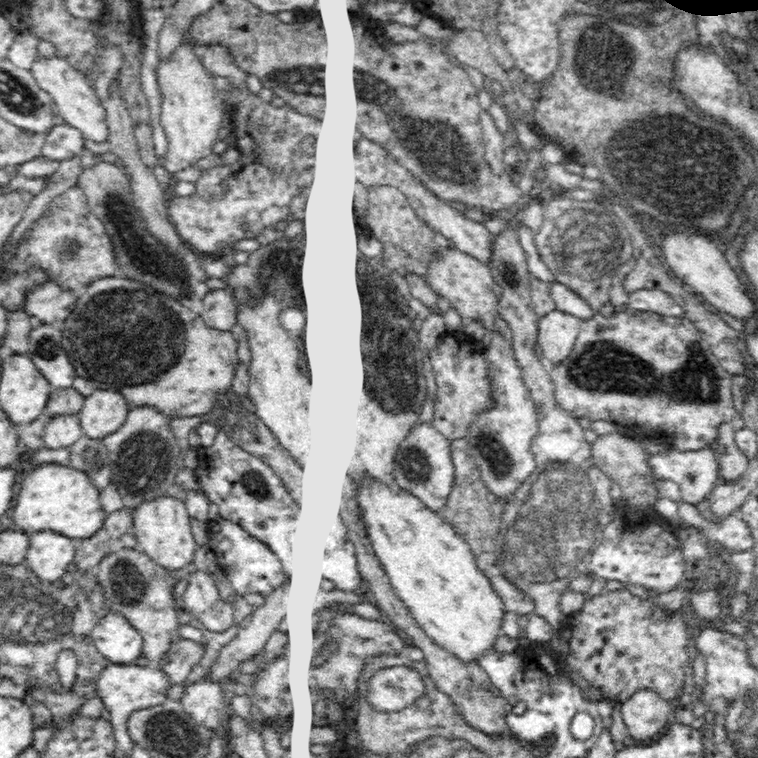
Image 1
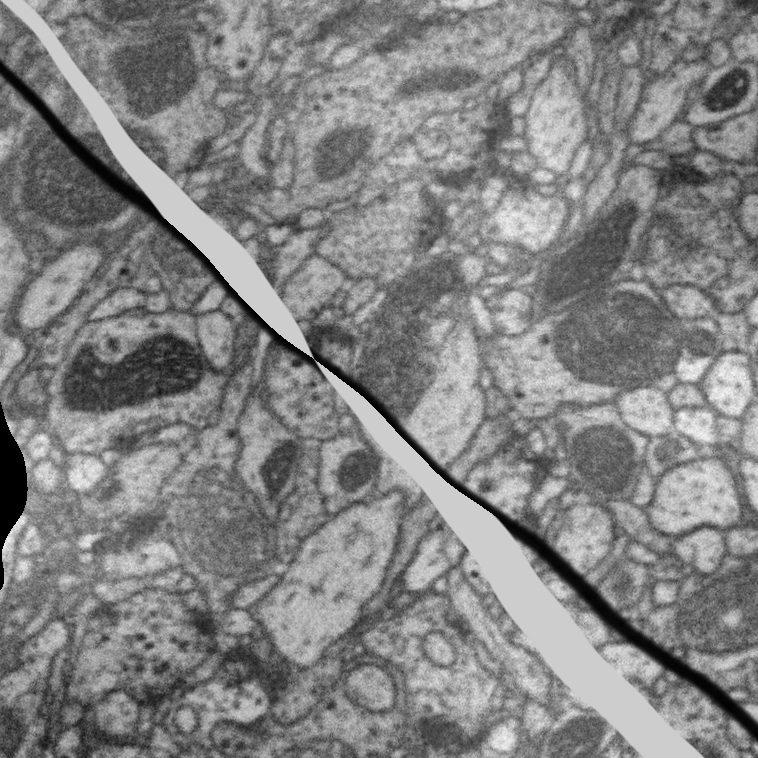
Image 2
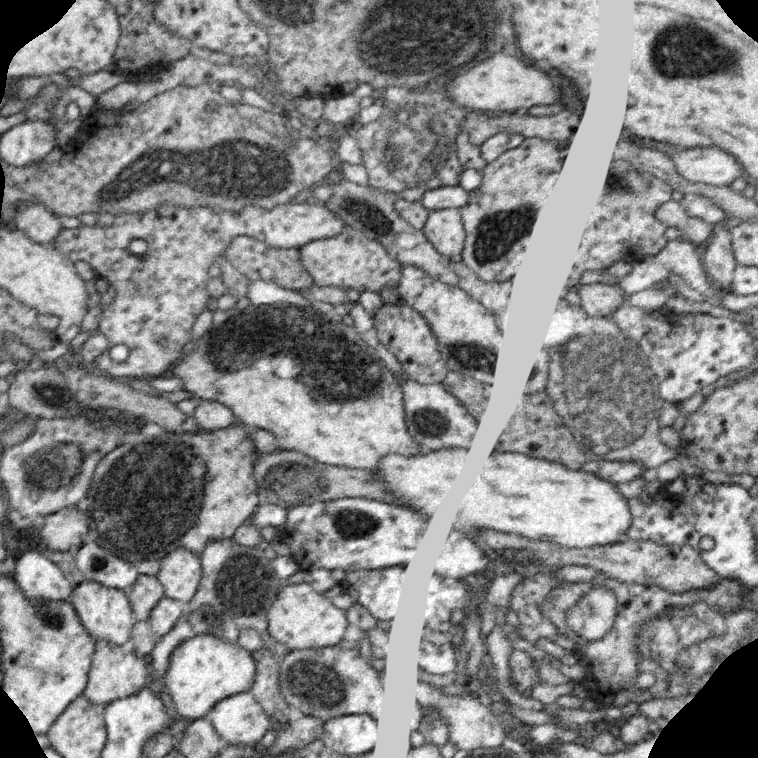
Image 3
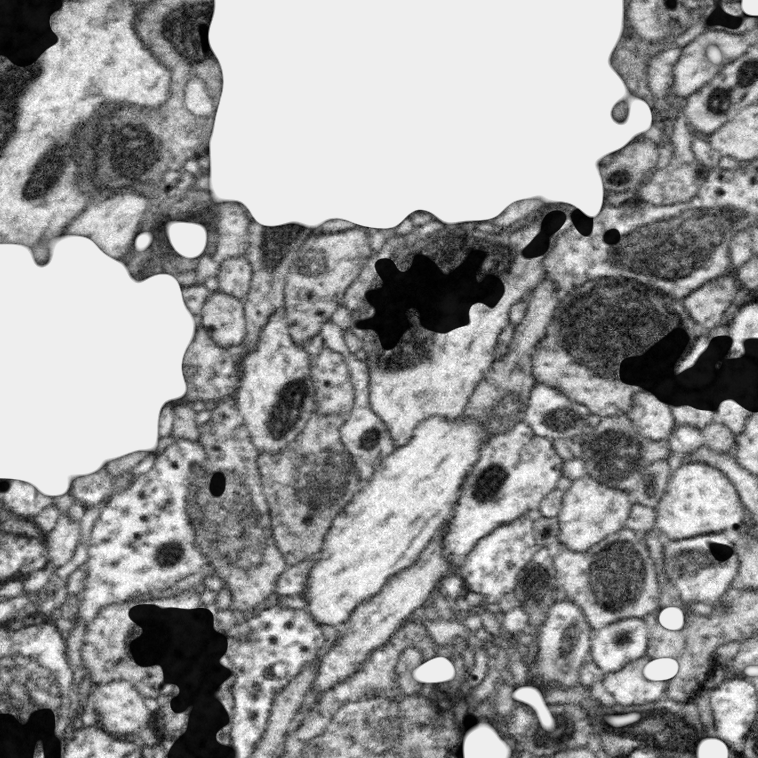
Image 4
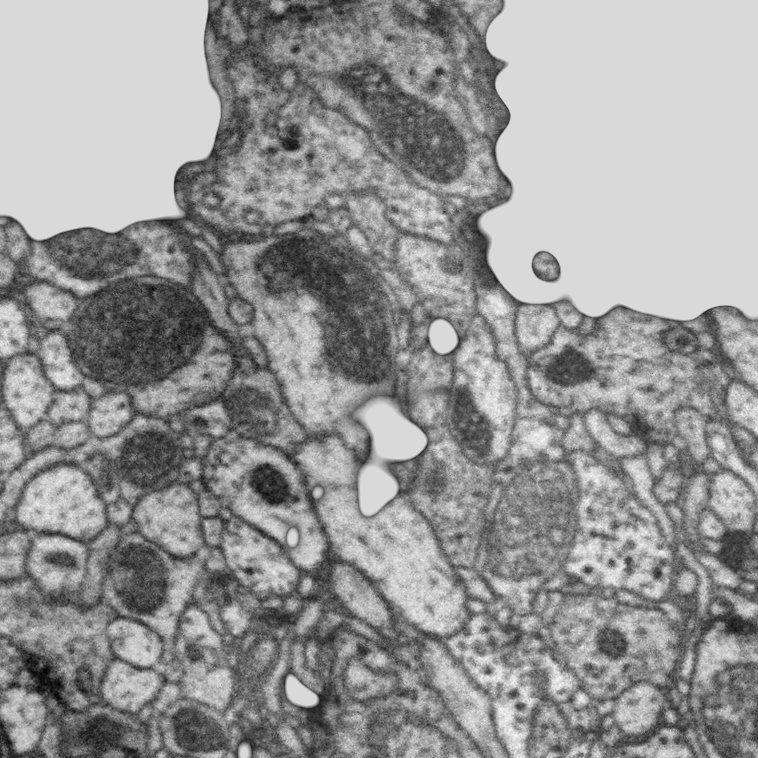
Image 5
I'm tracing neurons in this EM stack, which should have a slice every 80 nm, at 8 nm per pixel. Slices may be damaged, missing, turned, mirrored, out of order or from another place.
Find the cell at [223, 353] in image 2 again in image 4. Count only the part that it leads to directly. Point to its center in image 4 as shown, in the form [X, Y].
[224, 317]

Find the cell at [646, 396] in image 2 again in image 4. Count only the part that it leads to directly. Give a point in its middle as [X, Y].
[652, 418]

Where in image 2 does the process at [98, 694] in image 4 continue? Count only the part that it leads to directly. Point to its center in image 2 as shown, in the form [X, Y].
[118, 715]

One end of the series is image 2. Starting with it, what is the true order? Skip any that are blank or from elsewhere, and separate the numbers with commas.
2, 1, 3, 5, 4

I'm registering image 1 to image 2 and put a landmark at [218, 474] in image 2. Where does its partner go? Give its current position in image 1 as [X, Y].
[558, 476]

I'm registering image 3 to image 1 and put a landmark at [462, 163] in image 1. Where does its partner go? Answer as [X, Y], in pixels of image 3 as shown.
[270, 169]

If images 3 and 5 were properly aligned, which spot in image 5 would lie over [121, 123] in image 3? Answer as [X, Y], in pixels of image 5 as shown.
[364, 32]

